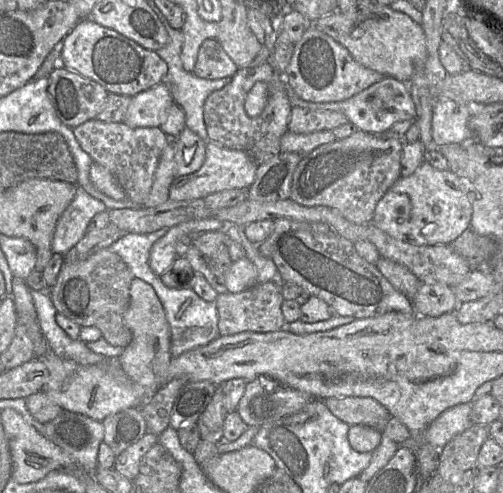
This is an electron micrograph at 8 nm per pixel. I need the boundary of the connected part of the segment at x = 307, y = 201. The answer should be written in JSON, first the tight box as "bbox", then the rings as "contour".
{"bbox":[290,130,402,224],"contour":[[[361,130],[322,145],[303,155],[293,174],[290,199],[304,207],[329,207],[355,224],[370,224],[378,201],[401,177],[402,150],[399,139]]]}

